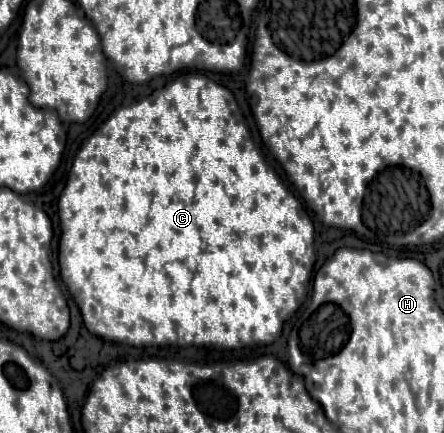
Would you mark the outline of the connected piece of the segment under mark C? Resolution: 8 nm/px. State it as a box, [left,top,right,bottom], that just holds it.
[58,72,314,348]

